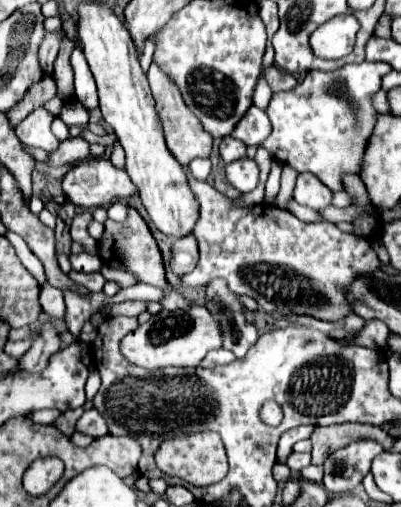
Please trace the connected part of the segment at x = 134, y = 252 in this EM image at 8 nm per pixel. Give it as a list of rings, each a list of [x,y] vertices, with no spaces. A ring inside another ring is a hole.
[[[128,207],[128,217],[122,223],[116,223],[112,219],[108,219],[104,223],[104,235],[98,241],[96,249],[98,249],[98,255],[100,255],[104,265],[108,265],[112,269],[124,269],[124,271],[132,273],[138,279],[138,283],[158,287],[164,293],[161,301],[164,311],[187,309],[192,305],[186,297],[183,297],[176,289],[170,287],[170,283],[166,279],[166,271],[164,271],[162,253],[160,253],[160,249],[156,245],[156,239],[152,237],[146,221],[142,219],[142,215],[134,207]]]

